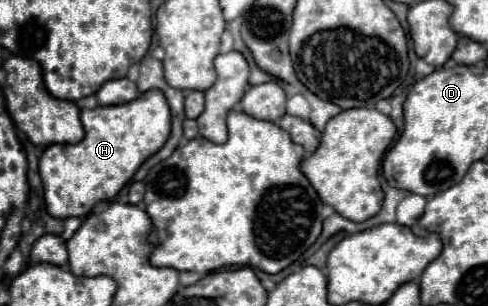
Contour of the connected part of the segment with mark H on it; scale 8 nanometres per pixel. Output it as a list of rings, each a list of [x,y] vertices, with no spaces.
[[[159,90],[145,92],[145,96],[139,96],[119,106],[83,108],[81,124],[85,128],[85,138],[79,144],[51,144],[39,158],[39,174],[45,190],[45,204],[47,212],[53,218],[87,216],[95,204],[115,198],[117,192],[133,178],[137,168],[167,142],[167,136],[171,132],[171,116],[167,100]]]

